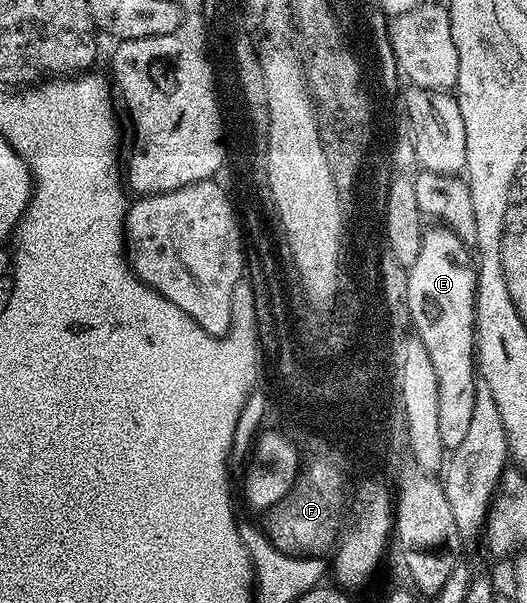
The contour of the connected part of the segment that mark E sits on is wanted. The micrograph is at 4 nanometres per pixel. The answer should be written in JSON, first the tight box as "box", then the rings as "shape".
{"box":[407,227,477,450],"shape":[[[429,227],[422,230],[423,245],[420,255],[407,269],[407,309],[414,336],[429,351],[433,371],[437,371],[437,428],[444,450],[456,449],[465,439],[469,418],[473,416],[473,395],[477,380],[477,342],[475,340],[475,295],[477,292],[477,269],[473,257],[467,254],[468,246],[452,229]]]}

